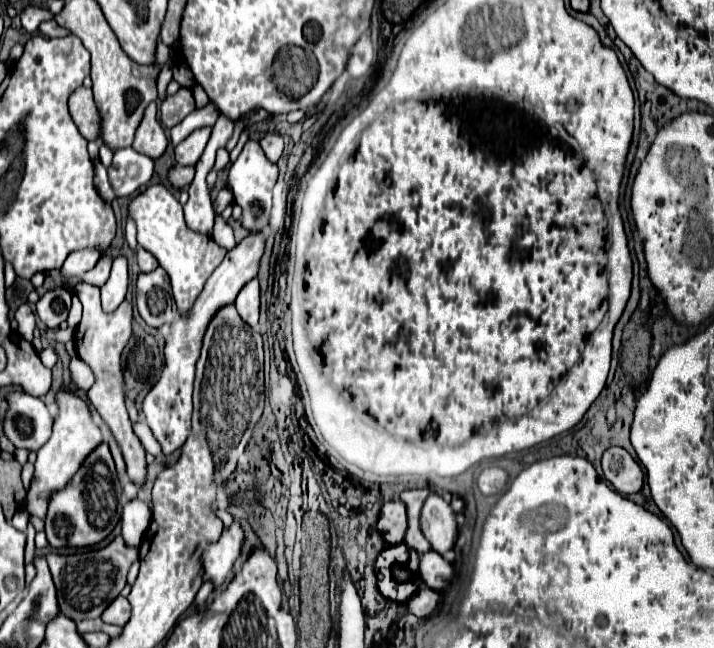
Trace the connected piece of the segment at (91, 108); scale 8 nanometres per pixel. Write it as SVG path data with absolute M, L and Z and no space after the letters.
M79 86L71 96L69 96L69 112L73 122L77 124L79 132L87 140L97 140L99 138L99 112L95 110L95 100L91 88Z

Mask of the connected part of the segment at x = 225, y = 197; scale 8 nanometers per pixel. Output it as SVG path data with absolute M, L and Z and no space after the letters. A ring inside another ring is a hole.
M229 188L219 190L219 194L217 194L217 196L215 196L215 200L213 200L215 214L221 214L221 212L225 210L225 206L227 206L231 200L233 200L233 194L231 194L231 190L229 190Z

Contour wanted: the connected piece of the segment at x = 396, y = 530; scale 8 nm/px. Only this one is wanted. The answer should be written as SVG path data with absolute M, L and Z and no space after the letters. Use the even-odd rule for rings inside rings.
M395 500L395 502L385 502L383 504L375 528L389 546L403 542L403 534L407 530L407 520L405 518L407 518L407 512L405 512L401 502Z

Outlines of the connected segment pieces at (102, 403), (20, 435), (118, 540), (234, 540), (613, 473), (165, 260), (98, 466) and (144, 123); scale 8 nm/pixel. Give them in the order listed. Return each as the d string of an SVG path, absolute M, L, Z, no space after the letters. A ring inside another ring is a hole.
M81 282L77 286L77 296L83 304L83 320L75 330L77 354L81 360L85 360L93 368L95 378L97 378L95 386L89 390L89 402L97 408L101 418L111 428L111 432L123 452L129 480L141 488L147 482L145 450L143 450L139 438L135 436L135 432L131 430L131 420L125 410L125 382L123 382L123 372L121 372L121 352L131 338L131 320L133 320L131 304L123 302L115 312L105 314L101 310L101 302L99 302L99 288L85 284L85 282Z
M9 392L5 396L5 410L1 414L1 426L5 436L15 448L39 450L51 436L53 416L41 398L25 392Z
M115 536L107 546L95 550L95 548L85 548L75 554L55 554L49 552L47 554L47 562L53 574L53 582L57 588L57 602L59 602L59 610L79 622L83 618L99 618L99 614L105 610L105 606L109 606L113 602L113 598L119 596L119 592L125 586L125 576L129 566L139 558L139 552L133 548L127 548L123 544L121 536Z
M233 522L229 528L223 528L217 542L197 546L195 554L201 560L203 582L213 582L213 590L217 590L227 580L227 576L239 562L243 542L245 532L237 522Z
M611 446L603 452L601 468L605 478L621 494L635 494L643 486L641 466L631 458L631 454L619 446Z
M155 184L145 192L133 196L129 202L129 216L137 226L139 246L149 250L157 258L159 266L169 274L173 284L173 298L183 314L183 310L187 310L187 306L195 302L199 290L203 290L203 282L207 282L211 272L223 262L227 250L217 246L213 238L201 238L201 234L187 230L183 206L163 184Z
M101 446L95 454L85 458L81 468L69 480L69 484L51 494L47 516L45 516L45 534L49 546L91 546L109 536L121 520L115 486L119 484L115 474L115 464L107 446Z
M151 102L141 118L141 124L135 130L135 138L133 138L133 150L137 150L139 154L145 154L149 158L159 158L165 148L167 148L167 138L165 132L161 128L161 124L157 122L157 104Z

